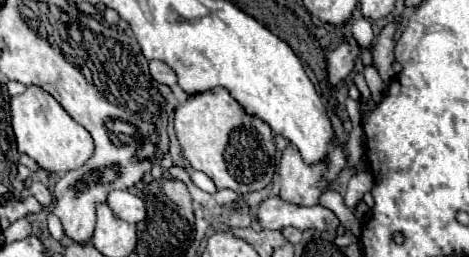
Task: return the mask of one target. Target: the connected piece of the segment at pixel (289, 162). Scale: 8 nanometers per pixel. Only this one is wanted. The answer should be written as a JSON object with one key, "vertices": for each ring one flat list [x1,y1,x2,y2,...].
{"vertices":[[291,145,283,151,281,159,281,193,279,197,291,205,311,207,317,203,321,195,321,171,325,169,325,163,321,165,305,165,301,161,301,155]]}

